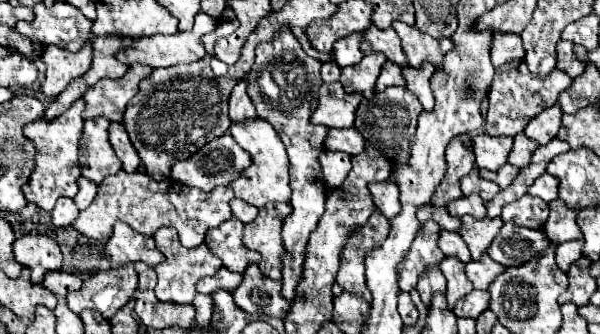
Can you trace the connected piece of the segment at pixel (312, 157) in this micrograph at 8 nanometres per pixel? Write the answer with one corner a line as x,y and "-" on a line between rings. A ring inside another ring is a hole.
281,28
279,36
271,42
263,42
257,46
255,50
255,64
251,68
251,72
247,74
247,82
249,82
249,96
257,108
259,118
267,120
275,132
279,134
279,138
283,140
287,154
289,154
289,186
293,190
291,196
291,216
285,218
283,222
283,246
285,246
285,256
283,256
283,278
281,278
281,296
289,302
287,312
291,310
295,296
297,296
297,282
301,280
303,274
303,262
305,262
305,250
307,250
307,240
309,234
317,228
319,218
325,212
325,194
327,188
323,184
323,176
321,176
321,168
319,168
319,154
325,150
323,148
323,140
327,136
327,128
323,126
313,126
309,122
311,112
315,110
315,100
319,96
319,84
321,74
319,74
321,62
307,56
299,44
299,40
289,32
289,28
-
265,78
271,78
275,84
279,86
279,94
277,92
267,92
265,90

